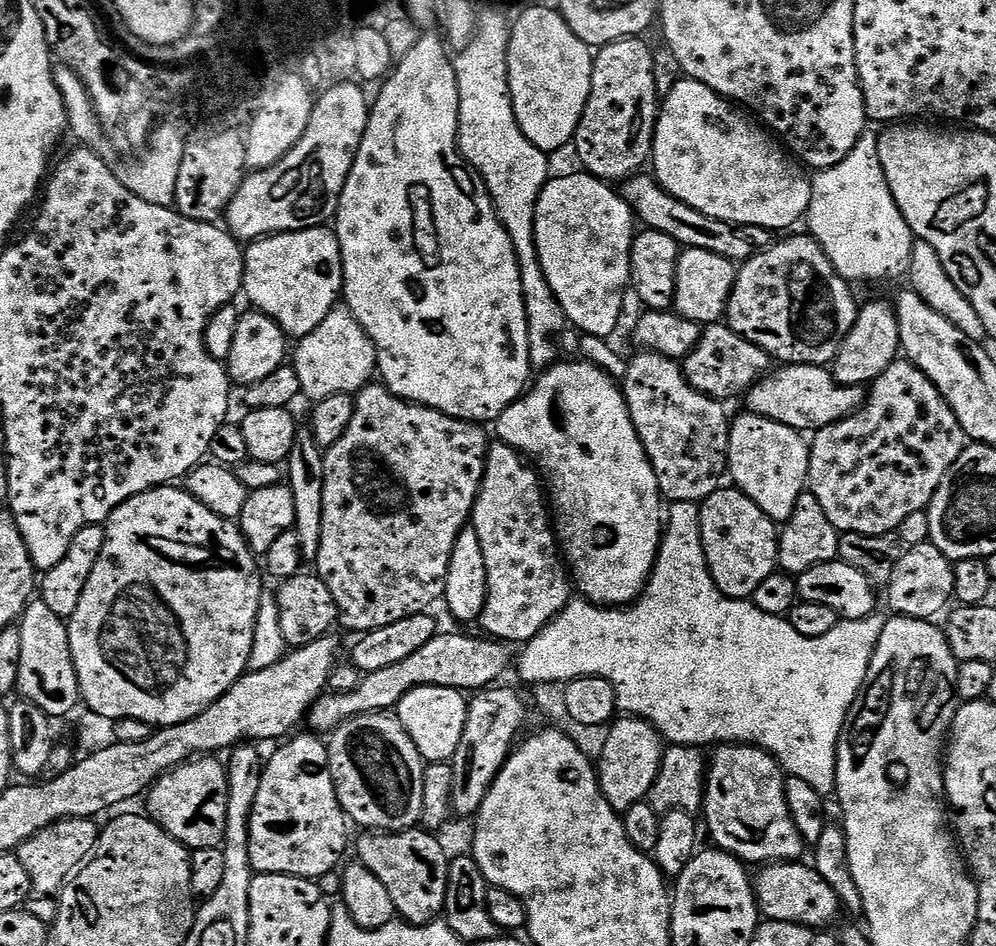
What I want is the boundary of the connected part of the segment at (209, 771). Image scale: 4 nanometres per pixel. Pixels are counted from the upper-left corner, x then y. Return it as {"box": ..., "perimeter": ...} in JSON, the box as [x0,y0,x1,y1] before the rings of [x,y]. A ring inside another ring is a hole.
{"box":[146,755,228,850],"perimeter":[[[215,755],[198,756],[180,764],[165,776],[160,777],[146,793],[147,815],[165,828],[174,839],[189,850],[198,848],[218,848],[223,845],[226,834],[226,806],[228,805],[228,770],[219,764]]]}

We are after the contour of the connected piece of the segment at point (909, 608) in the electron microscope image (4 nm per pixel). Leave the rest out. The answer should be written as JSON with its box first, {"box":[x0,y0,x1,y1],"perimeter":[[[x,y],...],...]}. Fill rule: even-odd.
{"box":[886,542,954,621],"perimeter":[[[930,542],[901,551],[900,561],[898,566],[894,566],[894,574],[890,574],[886,592],[888,604],[896,616],[909,616],[911,620],[935,621],[936,615],[940,611],[943,613],[954,600],[953,561],[948,560],[946,554],[942,554],[942,550],[938,550],[938,546]]]}

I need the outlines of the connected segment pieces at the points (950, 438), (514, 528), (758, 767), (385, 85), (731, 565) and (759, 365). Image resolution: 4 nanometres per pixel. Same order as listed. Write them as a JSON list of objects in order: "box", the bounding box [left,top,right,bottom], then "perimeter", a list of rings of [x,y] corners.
[{"box":[807,358,965,536],"perimeter":[[[897,358],[877,380],[872,381],[864,404],[857,412],[818,430],[811,437],[807,487],[814,498],[818,498],[826,518],[830,518],[842,534],[887,536],[899,530],[910,514],[927,509],[950,466],[958,462],[965,447],[962,426],[934,382],[906,358]]]},{"box":[470,442,570,642],"perimeter":[[[496,442],[488,449],[484,477],[472,511],[470,526],[478,534],[478,542],[482,542],[482,558],[486,558],[488,579],[486,604],[478,621],[479,627],[484,627],[489,637],[501,642],[527,642],[534,639],[568,605],[570,572],[558,547],[541,477],[537,469],[529,466],[525,457],[509,444]]]},{"box":[702,744,806,865],"perimeter":[[[725,744],[715,752],[716,757],[711,757],[706,768],[702,805],[702,820],[704,816],[716,843],[713,845],[749,865],[799,861],[806,845],[788,809],[784,793],[786,773],[776,757],[753,744]]]},{"box":[334,34,534,426],"perimeter":[[[424,34],[419,37],[419,40],[410,52],[405,54],[400,61],[396,62],[391,71],[388,72],[386,79],[379,85],[379,88],[381,88],[380,93],[376,96],[376,100],[374,96],[374,99],[371,101],[366,134],[358,146],[358,154],[354,158],[354,166],[346,178],[346,186],[340,195],[340,205],[334,217],[334,231],[340,243],[340,253],[342,254],[342,262],[344,263],[342,300],[346,307],[352,311],[356,321],[363,326],[366,330],[366,334],[374,342],[374,346],[376,347],[378,376],[384,387],[387,388],[388,391],[394,393],[400,400],[408,401],[409,404],[420,404],[424,408],[438,410],[442,414],[446,414],[455,420],[467,420],[471,423],[484,426],[487,425],[487,420],[488,423],[496,421],[515,400],[520,399],[520,397],[524,395],[530,384],[528,375],[533,375],[534,369],[530,362],[530,342],[528,341],[526,306],[524,305],[524,295],[522,294],[522,274],[518,270],[518,258],[514,254],[514,242],[510,242],[510,236],[506,234],[506,230],[500,225],[500,219],[496,216],[496,211],[492,205],[492,199],[488,197],[488,191],[484,188],[484,184],[474,175],[472,169],[464,163],[464,158],[460,154],[460,145],[458,143],[458,110],[460,109],[460,99],[458,98],[458,82],[456,81],[452,61],[453,57],[450,55],[445,41],[441,39],[439,35],[436,37],[426,36],[426,34]]]},{"box":[700,486,780,600],"perimeter":[[[720,486],[700,504],[700,533],[708,572],[718,590],[733,600],[747,600],[765,578],[777,571],[780,559],[778,524],[745,492]]]},{"box":[682,323,774,402],"perimeter":[[[727,323],[709,324],[703,329],[690,354],[684,357],[682,369],[685,380],[694,390],[712,400],[729,402],[735,396],[743,397],[752,385],[764,379],[773,371],[774,361],[754,342],[746,342],[738,333],[729,328]]]}]

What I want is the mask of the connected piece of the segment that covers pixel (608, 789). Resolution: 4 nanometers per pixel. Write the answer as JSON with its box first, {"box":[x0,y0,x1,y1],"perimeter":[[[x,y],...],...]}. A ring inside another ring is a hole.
{"box":[598,715,666,814],"perimeter":[[[625,715],[620,719],[607,729],[608,737],[600,748],[598,775],[606,802],[614,811],[622,814],[630,810],[630,806],[641,803],[654,786],[658,770],[662,766],[666,741],[652,724],[641,720],[639,716]]]}

